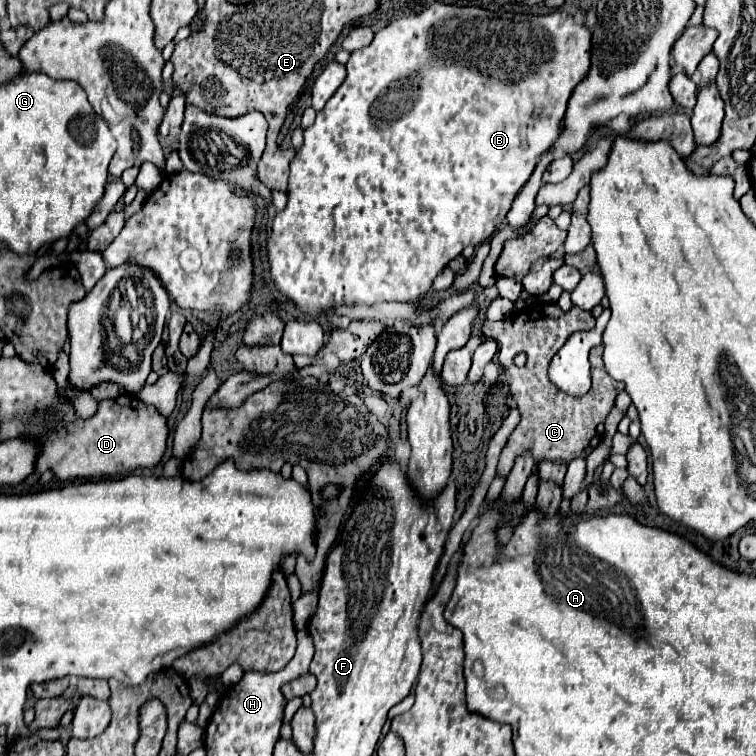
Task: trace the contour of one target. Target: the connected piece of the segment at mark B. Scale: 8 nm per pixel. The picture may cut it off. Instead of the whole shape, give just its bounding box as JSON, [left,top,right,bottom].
[267,2,591,322]

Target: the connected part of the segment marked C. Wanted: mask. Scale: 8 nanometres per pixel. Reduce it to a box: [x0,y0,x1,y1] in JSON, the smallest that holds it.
[483,302,625,478]

